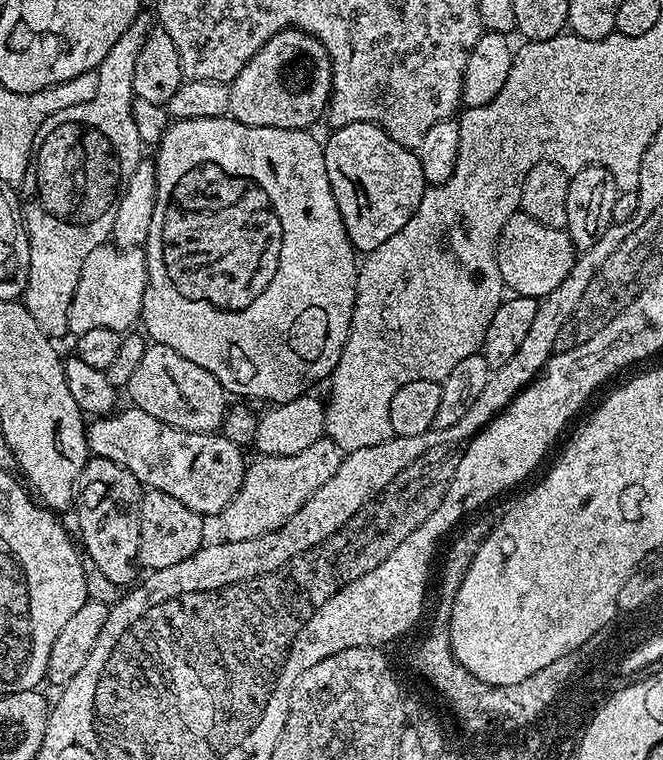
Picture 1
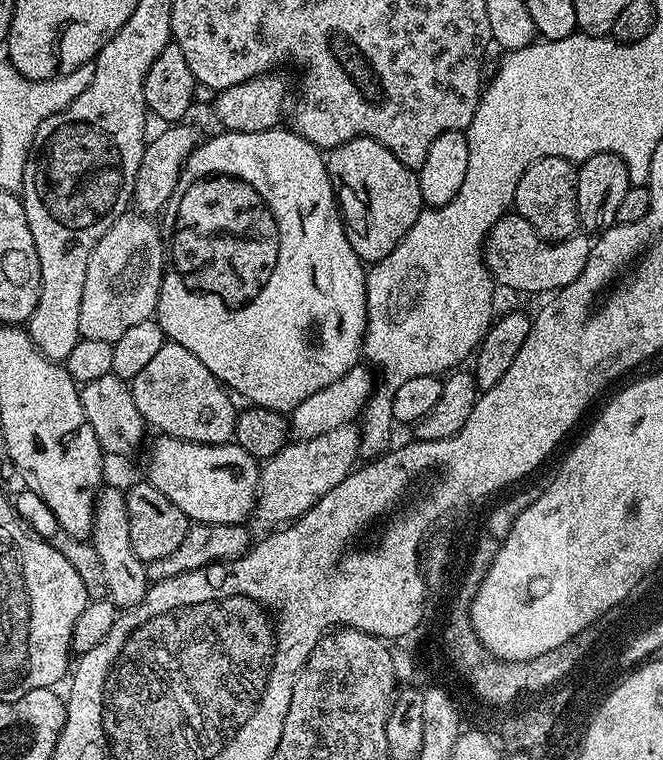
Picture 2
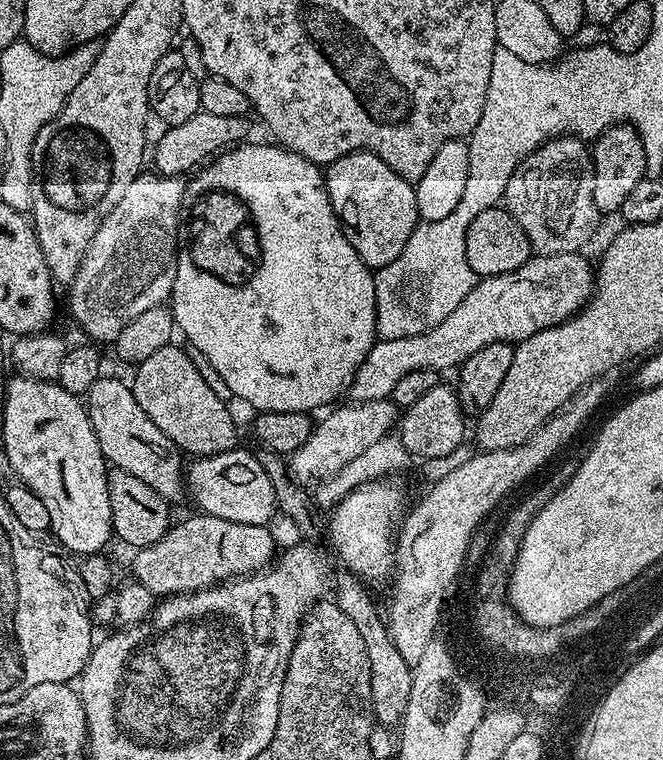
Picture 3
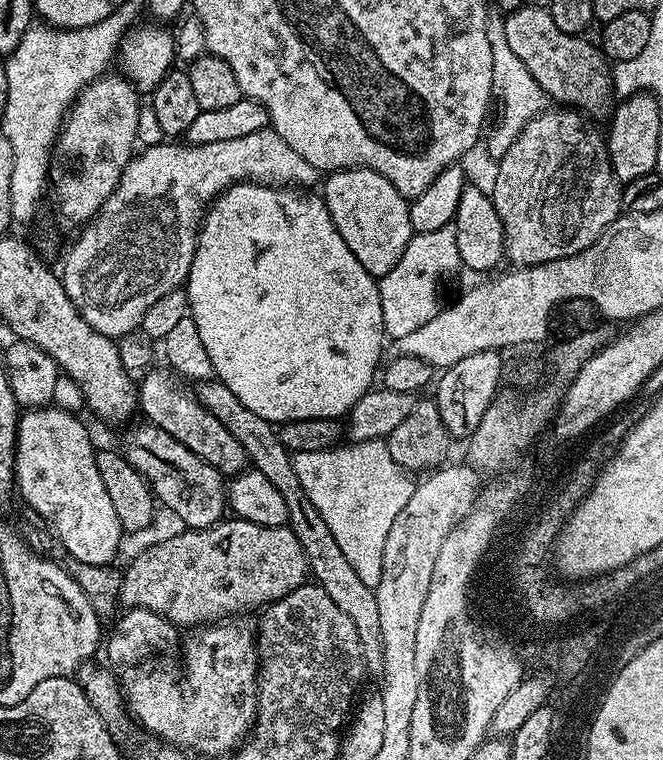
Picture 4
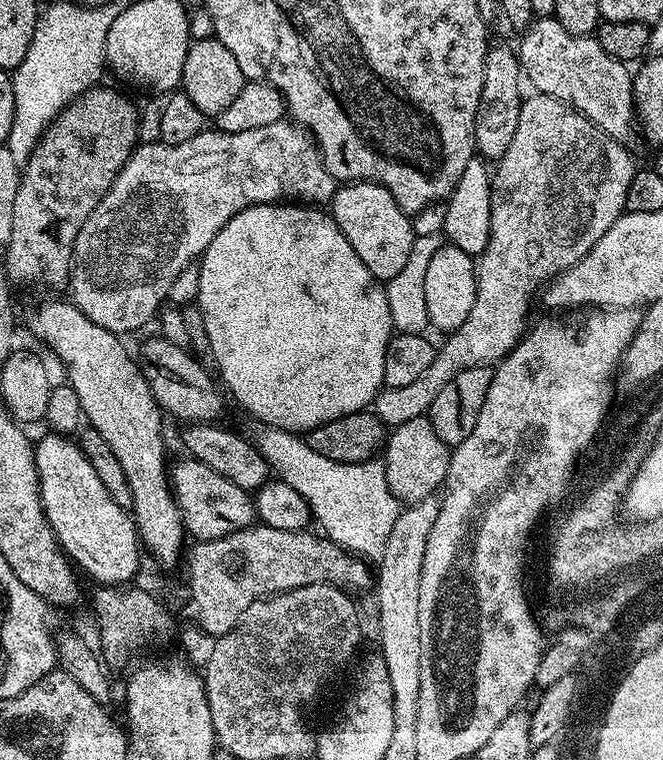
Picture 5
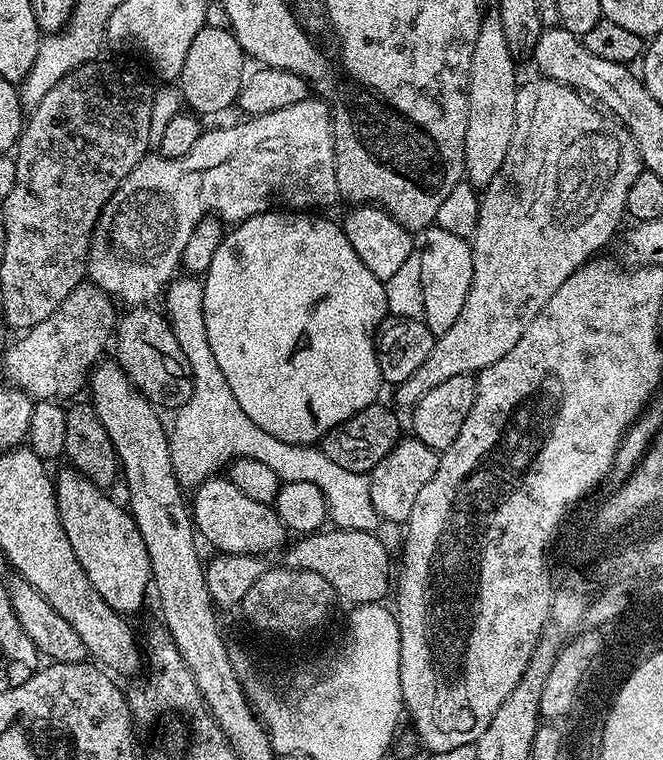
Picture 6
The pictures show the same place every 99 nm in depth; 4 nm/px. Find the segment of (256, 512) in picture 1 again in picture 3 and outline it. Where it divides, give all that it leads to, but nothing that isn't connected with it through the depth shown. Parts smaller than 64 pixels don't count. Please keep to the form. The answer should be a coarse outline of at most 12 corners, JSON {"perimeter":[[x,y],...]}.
{"perimeter":[[391,399],[333,407],[290,457],[297,481],[339,474],[397,427]]}

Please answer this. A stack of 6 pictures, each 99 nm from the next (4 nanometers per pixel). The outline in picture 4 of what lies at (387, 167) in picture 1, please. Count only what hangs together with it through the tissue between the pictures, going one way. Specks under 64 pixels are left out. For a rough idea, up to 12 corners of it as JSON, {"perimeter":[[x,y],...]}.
{"perimeter":[[343,168],[322,199],[371,276],[398,266],[409,201],[382,174]]}

